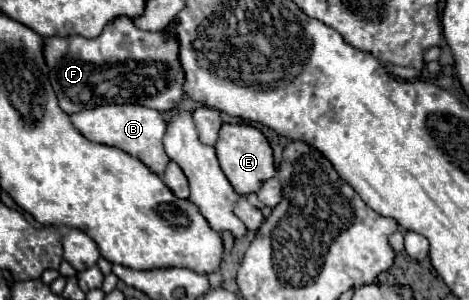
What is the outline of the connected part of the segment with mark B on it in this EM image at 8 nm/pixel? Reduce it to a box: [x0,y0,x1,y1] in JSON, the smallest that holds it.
[70,104,170,176]

